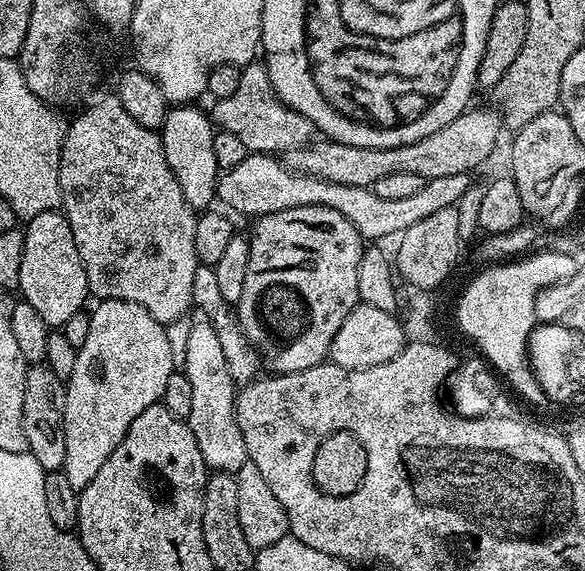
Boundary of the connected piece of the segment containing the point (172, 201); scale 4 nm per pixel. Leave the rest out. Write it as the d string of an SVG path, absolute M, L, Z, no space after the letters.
M116 95L103 97L100 101L93 102L84 113L77 114L73 119L70 118L59 156L59 182L61 183L61 212L67 217L69 227L73 231L73 243L77 247L77 251L81 255L81 263L85 267L88 294L99 301L121 299L129 303L137 303L141 307L145 307L145 311L149 311L149 315L153 315L153 319L160 321L164 327L171 321L186 316L193 305L191 297L194 273L201 264L197 255L197 247L193 243L197 213L183 202L183 196L177 187L177 179L173 175L173 171L169 171L169 163L165 163L165 147L162 136L156 130L137 123L137 120L133 119L133 116L129 115L129 112L122 107L121 99Z

